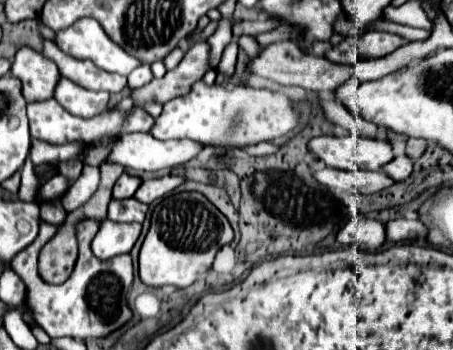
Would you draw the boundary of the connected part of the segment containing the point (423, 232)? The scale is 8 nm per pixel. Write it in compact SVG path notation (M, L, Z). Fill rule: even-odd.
M398 218L398 220L390 220L386 224L386 234L394 244L402 244L402 242L420 242L426 240L428 236L428 228L420 222L420 220L406 220L406 218Z

